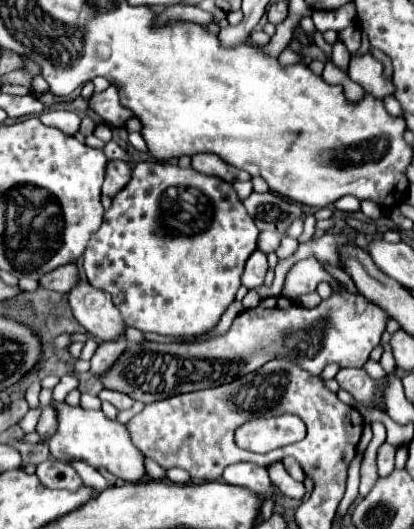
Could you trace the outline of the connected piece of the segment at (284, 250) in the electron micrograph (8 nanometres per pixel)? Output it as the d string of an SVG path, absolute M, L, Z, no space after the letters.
M283 236L279 248L275 250L275 254L277 254L279 258L287 258L289 254L293 254L295 248L297 248L297 240L295 240L295 238L287 238L287 236Z

